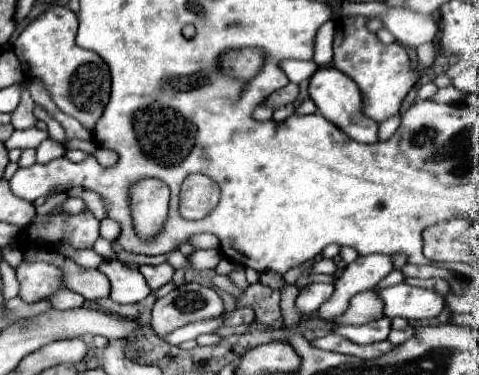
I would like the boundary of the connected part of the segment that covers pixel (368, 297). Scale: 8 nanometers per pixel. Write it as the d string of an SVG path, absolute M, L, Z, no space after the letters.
M376 290L360 292L350 300L350 306L344 314L334 318L334 324L366 324L382 318L382 300L378 298Z

